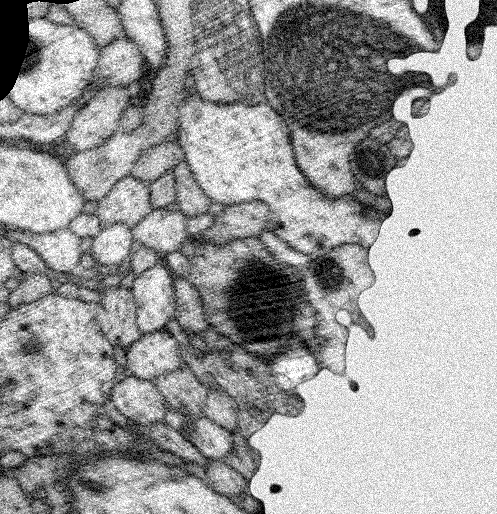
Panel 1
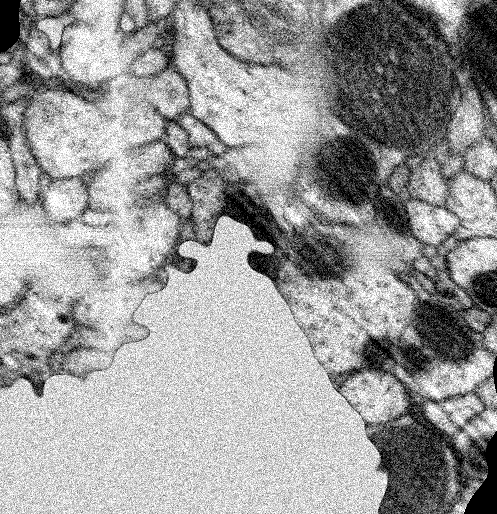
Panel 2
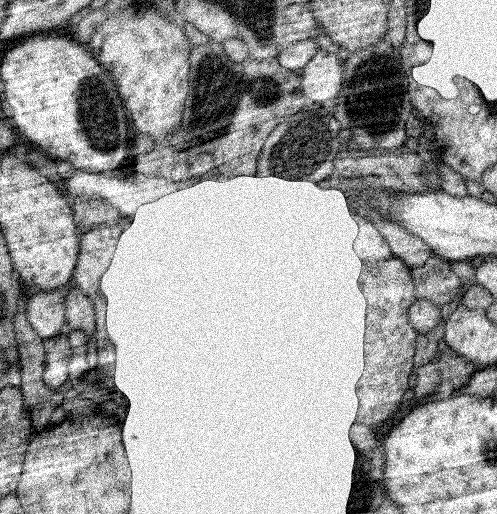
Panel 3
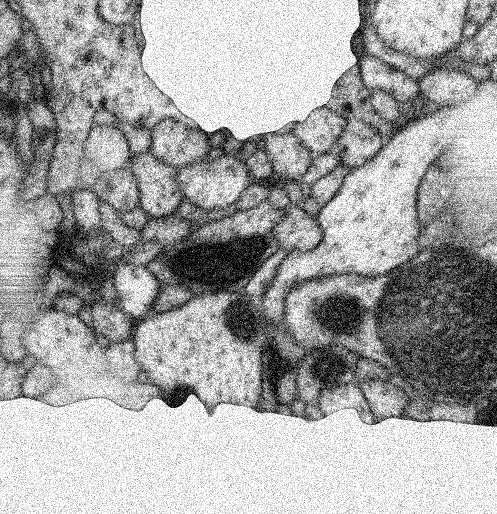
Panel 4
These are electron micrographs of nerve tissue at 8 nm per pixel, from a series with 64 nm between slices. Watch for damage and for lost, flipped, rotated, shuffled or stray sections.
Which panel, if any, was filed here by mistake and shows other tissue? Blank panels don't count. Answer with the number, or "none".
3

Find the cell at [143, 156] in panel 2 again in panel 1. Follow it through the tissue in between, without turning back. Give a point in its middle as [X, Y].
[165, 231]

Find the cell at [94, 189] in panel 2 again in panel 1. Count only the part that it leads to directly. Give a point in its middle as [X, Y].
[112, 246]

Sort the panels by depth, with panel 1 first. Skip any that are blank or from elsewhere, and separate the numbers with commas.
1, 4, 2

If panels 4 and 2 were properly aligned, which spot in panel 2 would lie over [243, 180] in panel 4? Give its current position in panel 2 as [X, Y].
[158, 209]

